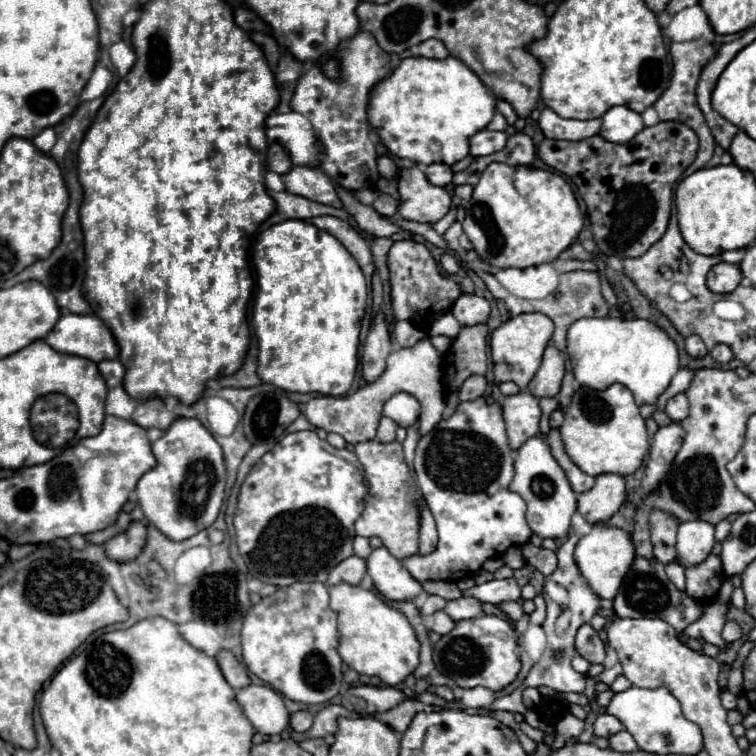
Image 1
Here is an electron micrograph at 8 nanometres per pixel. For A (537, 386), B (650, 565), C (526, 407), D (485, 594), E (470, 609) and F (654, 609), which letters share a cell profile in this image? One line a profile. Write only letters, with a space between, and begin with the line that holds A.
A
B F
C
D
E

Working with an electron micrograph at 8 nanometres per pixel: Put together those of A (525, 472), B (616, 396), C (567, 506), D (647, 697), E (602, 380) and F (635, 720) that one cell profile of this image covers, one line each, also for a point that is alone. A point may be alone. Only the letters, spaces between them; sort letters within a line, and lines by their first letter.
A C
B
D F
E

